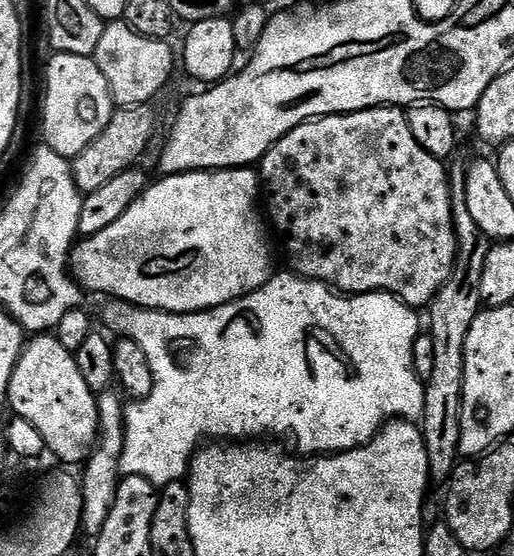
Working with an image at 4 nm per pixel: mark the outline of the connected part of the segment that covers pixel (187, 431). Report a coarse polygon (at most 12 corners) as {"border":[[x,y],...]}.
{"border":[[291,271],[201,313],[112,299],[150,359],[123,476],[213,439],[345,453],[423,418],[417,310]]}

